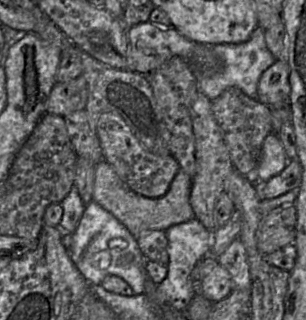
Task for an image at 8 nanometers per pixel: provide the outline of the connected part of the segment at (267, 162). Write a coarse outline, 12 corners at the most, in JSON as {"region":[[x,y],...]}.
{"region":[[279,137],[263,142],[256,167],[258,181],[281,173],[288,161]]}

